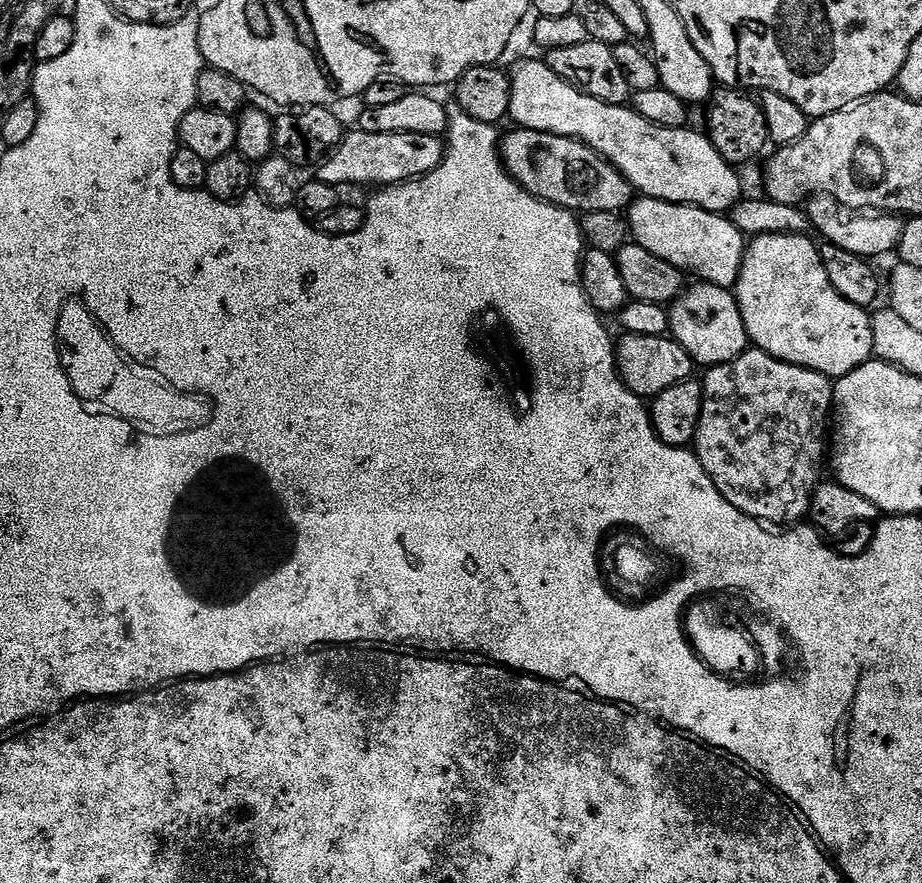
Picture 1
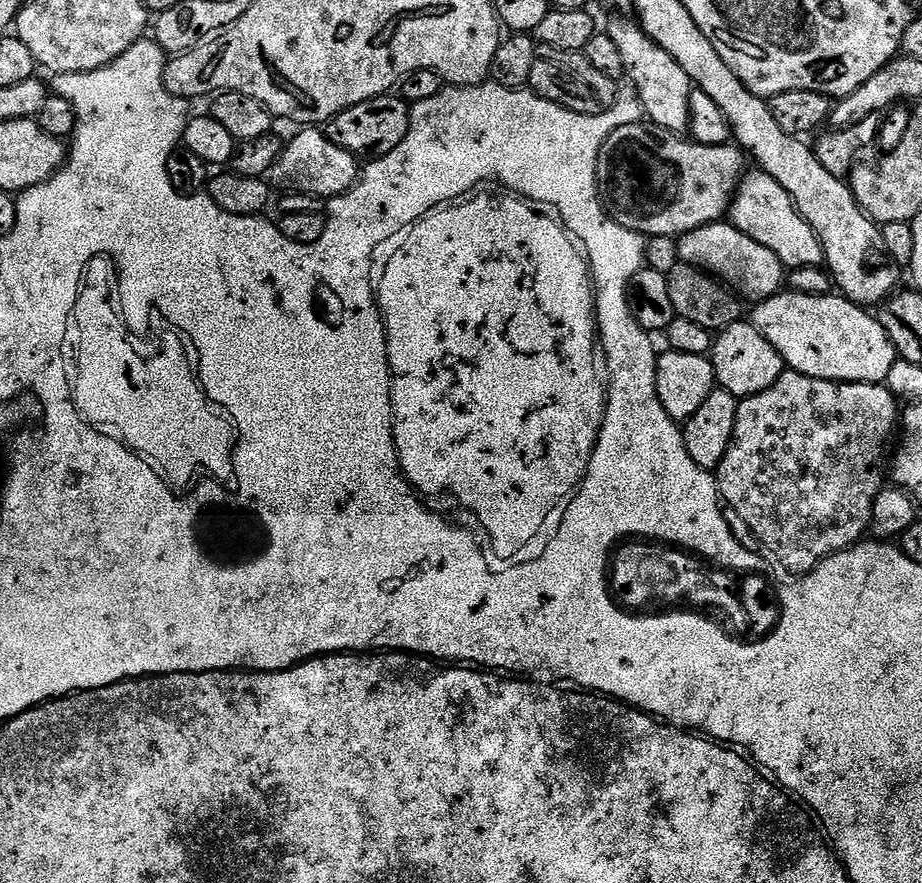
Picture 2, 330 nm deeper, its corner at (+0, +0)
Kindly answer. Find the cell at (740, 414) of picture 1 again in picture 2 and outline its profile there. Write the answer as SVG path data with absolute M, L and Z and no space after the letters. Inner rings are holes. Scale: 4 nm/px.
M785 370L770 386L770 390L762 390L762 394L746 396L740 400L738 418L734 418L734 434L730 438L730 446L726 450L726 458L716 467L716 488L720 492L721 501L730 509L731 515L741 520L754 535L760 539L760 544L765 548L773 561L777 560L788 572L793 572L793 577L807 576L809 572L819 566L826 557L841 552L854 544L859 544L865 539L872 522L872 506L874 498L886 484L886 460L884 464L884 451L892 440L892 431L898 428L898 408L896 412L897 397L883 383L878 384L845 384L834 380L819 380L810 378L801 372Z

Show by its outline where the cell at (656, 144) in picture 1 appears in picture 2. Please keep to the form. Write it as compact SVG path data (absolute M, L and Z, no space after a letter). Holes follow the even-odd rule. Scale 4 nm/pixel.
M759 170L745 171L736 186L736 194L732 198L730 223L742 234L754 238L754 242L762 242L766 250L774 250L774 254L785 269L802 266L821 267L824 264L824 251L814 230L802 218L802 214L794 206L790 194L770 178L770 174Z

